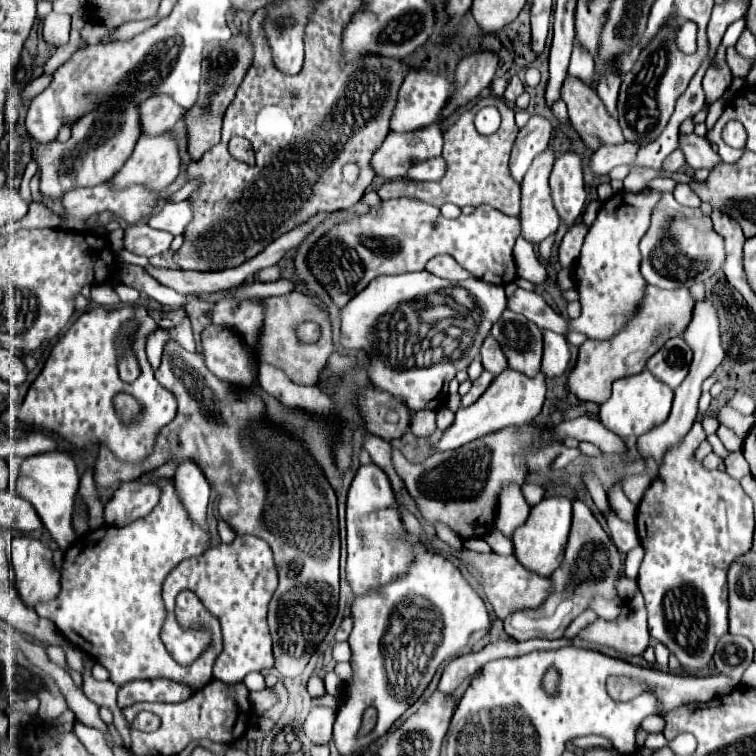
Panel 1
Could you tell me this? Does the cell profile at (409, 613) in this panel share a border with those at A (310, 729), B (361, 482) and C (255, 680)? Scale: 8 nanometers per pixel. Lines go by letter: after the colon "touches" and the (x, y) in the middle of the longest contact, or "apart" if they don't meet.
A: touches (333, 725)
B: touches (397, 577)
C: apart

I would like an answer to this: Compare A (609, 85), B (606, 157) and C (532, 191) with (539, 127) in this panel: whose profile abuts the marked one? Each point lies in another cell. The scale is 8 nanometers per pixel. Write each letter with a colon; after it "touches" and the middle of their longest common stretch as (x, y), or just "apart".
A: apart
B: apart
C: touches (533, 161)

